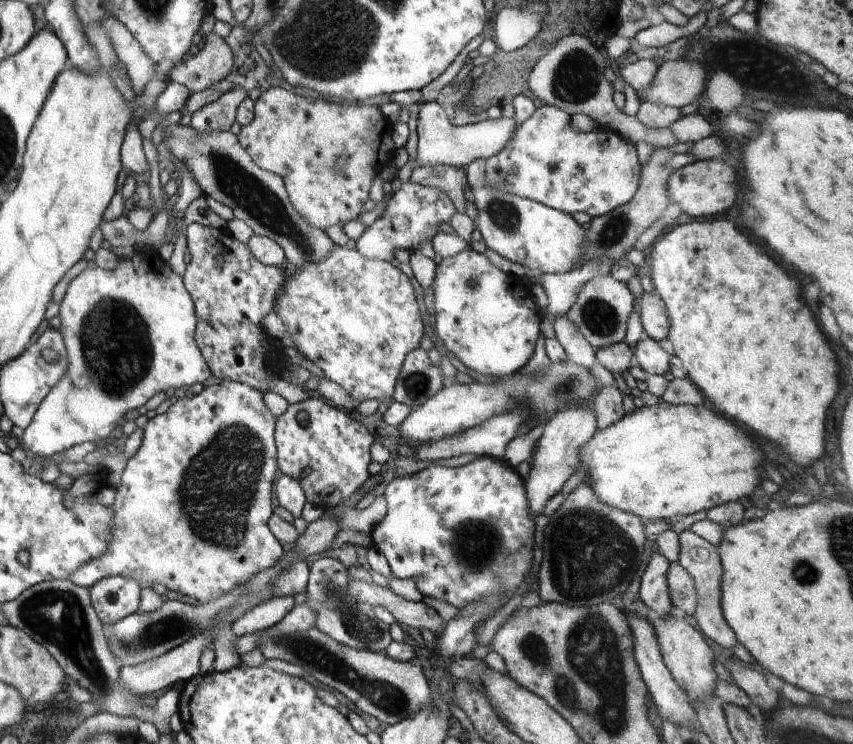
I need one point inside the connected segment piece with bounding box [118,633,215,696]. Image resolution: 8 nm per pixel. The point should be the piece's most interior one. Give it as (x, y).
(181, 663)

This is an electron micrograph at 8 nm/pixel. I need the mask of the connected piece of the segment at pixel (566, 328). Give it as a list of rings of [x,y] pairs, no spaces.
[[[567,314],[558,316],[553,321],[555,337],[566,352],[568,360],[578,366],[584,366],[590,369],[596,359],[596,350],[584,338],[584,335],[576,328],[576,324],[572,324],[572,320],[568,320]]]

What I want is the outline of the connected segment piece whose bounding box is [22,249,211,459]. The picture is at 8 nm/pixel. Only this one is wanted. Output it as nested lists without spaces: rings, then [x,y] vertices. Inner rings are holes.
[[[148,249],[130,258],[120,258],[115,270],[85,269],[68,284],[58,314],[60,332],[67,345],[68,368],[56,384],[56,392],[52,392],[44,404],[39,404],[40,412],[35,412],[36,424],[24,429],[23,443],[30,452],[50,459],[81,442],[104,440],[124,422],[128,410],[142,411],[154,394],[170,388],[181,394],[181,387],[208,380],[210,368],[195,341],[198,322],[192,296],[182,280],[168,262]]]

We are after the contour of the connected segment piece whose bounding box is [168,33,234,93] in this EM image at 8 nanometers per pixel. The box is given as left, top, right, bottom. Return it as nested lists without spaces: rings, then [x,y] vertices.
[[[212,33],[201,45],[197,56],[176,64],[168,79],[186,86],[192,93],[202,92],[224,80],[233,66],[230,46],[222,37]]]

